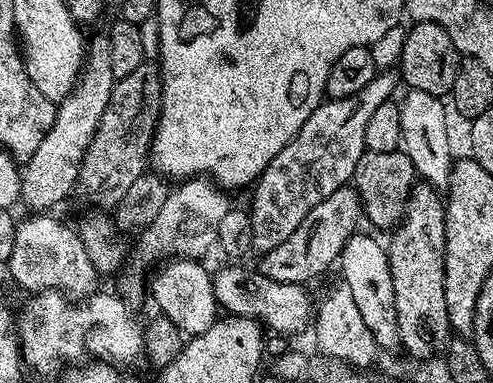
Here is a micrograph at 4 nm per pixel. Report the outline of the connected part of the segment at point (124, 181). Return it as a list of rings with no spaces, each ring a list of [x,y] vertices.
[[[147,62],[136,66],[132,74],[114,81],[114,89],[110,95],[108,106],[98,123],[96,134],[92,142],[87,146],[84,154],[84,162],[80,166],[80,174],[76,185],[77,195],[82,195],[90,203],[102,210],[113,210],[118,203],[128,194],[132,182],[140,178],[147,171],[148,161],[151,159],[150,143],[154,140],[154,131],[160,118],[162,109],[162,74],[159,65]]]

